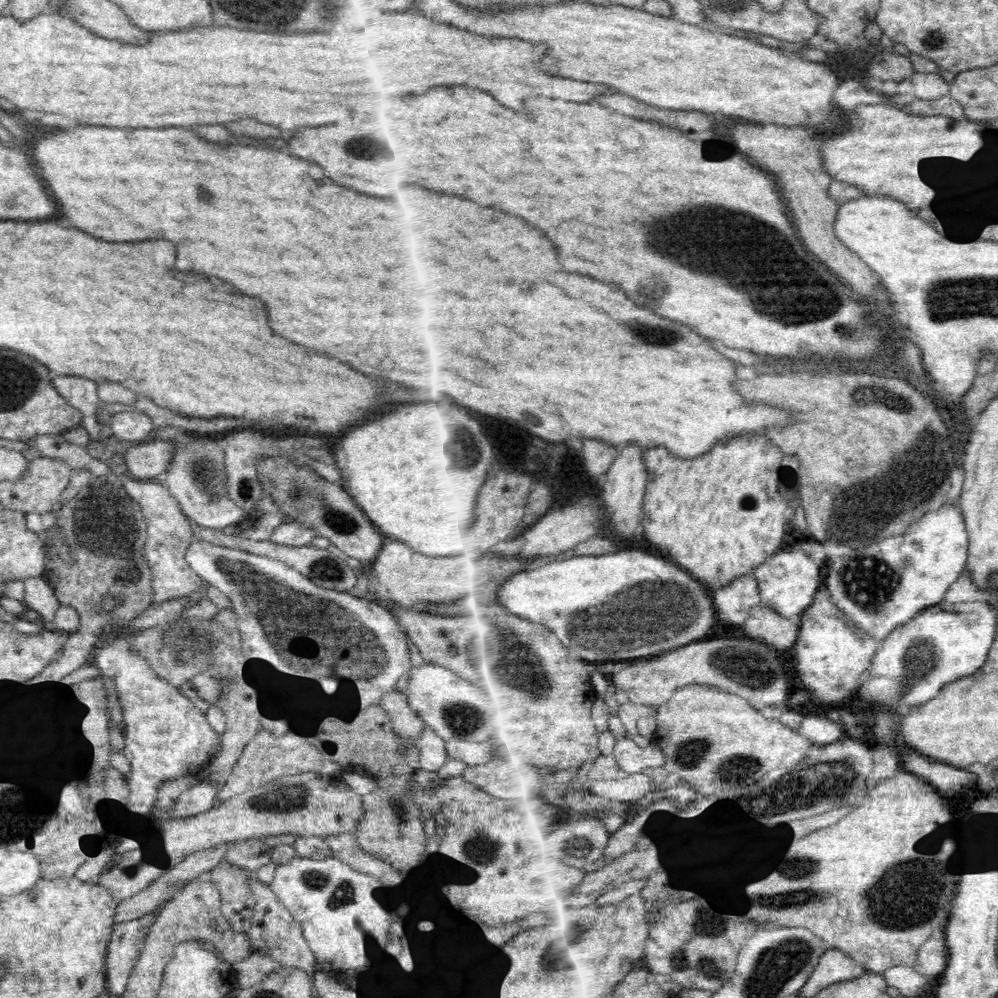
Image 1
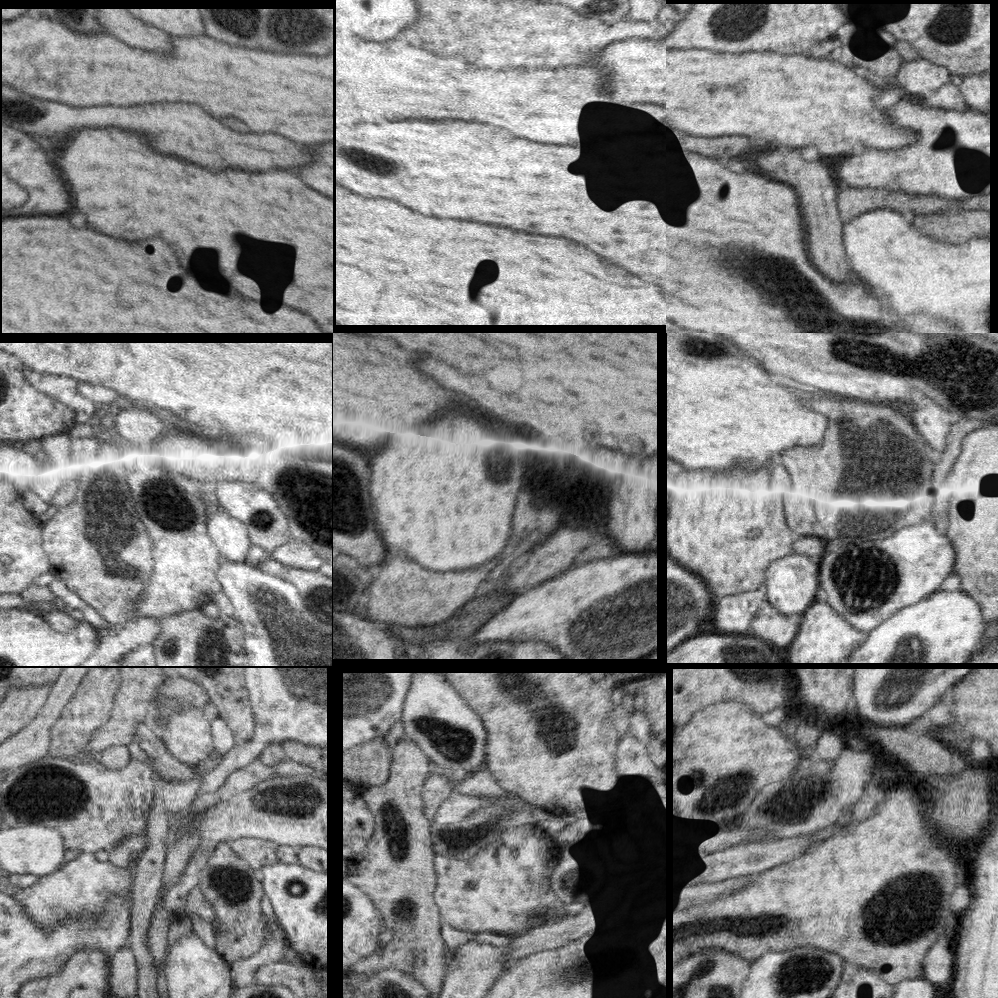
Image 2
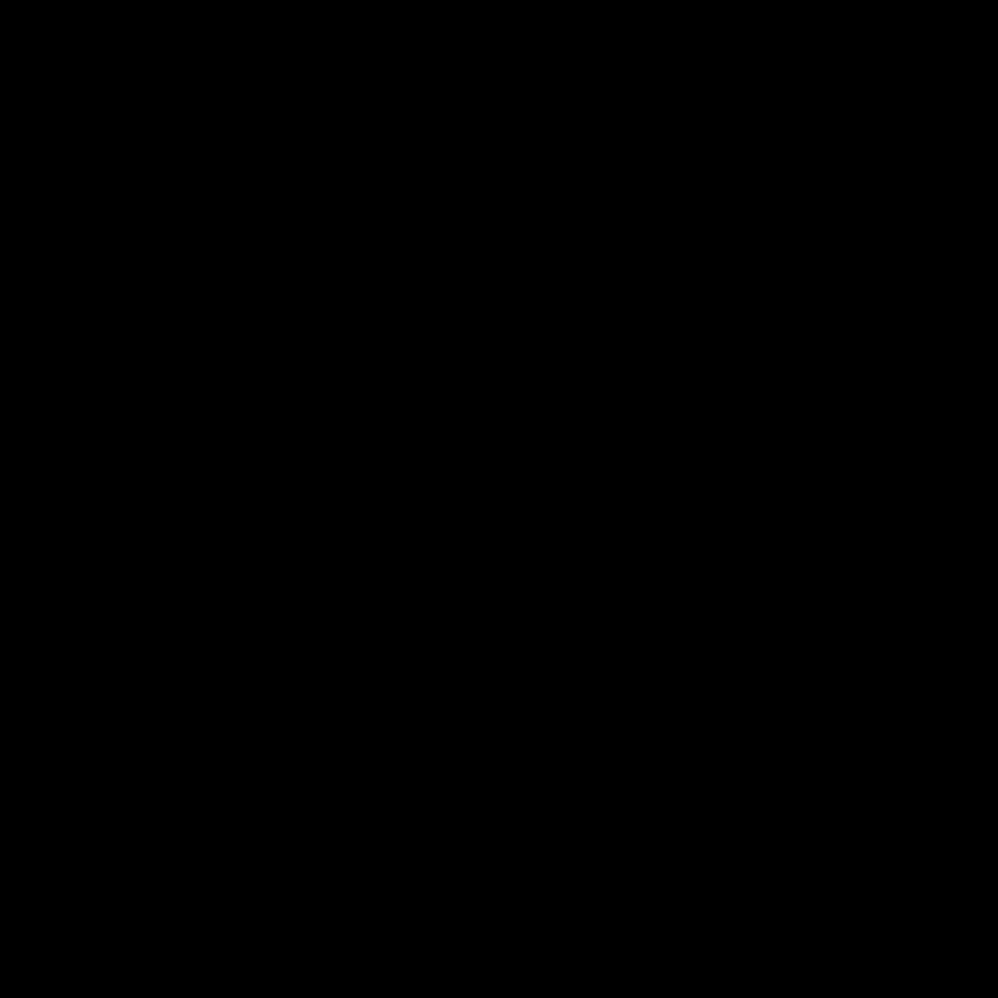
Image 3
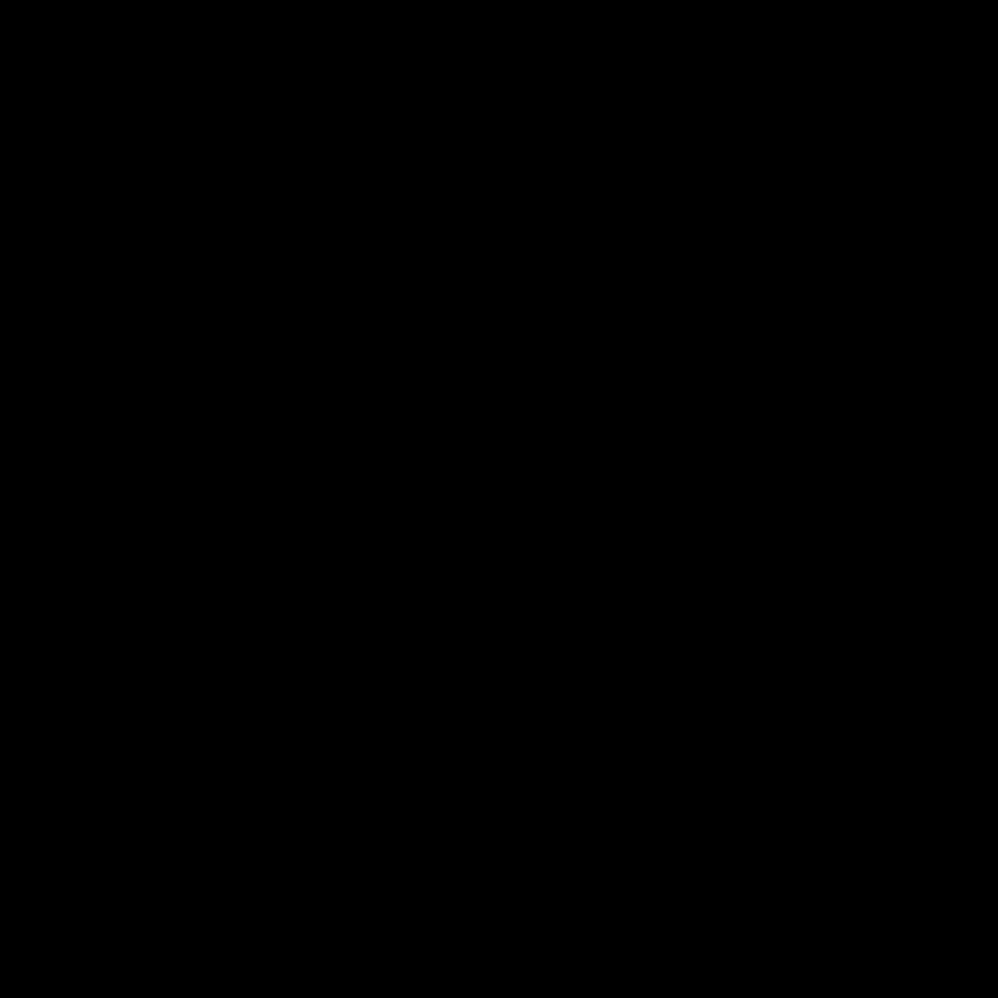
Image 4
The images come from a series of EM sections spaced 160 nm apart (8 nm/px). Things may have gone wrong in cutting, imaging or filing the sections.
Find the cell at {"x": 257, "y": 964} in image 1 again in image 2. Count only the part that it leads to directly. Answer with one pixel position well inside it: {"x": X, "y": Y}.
{"x": 300, "y": 981}

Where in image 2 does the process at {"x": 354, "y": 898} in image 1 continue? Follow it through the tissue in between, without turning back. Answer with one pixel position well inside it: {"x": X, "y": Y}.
{"x": 320, "y": 914}

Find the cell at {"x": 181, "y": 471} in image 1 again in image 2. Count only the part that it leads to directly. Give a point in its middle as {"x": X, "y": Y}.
{"x": 230, "y": 536}

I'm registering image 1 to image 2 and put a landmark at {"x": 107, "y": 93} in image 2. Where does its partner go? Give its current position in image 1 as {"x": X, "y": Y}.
{"x": 115, "y": 108}

